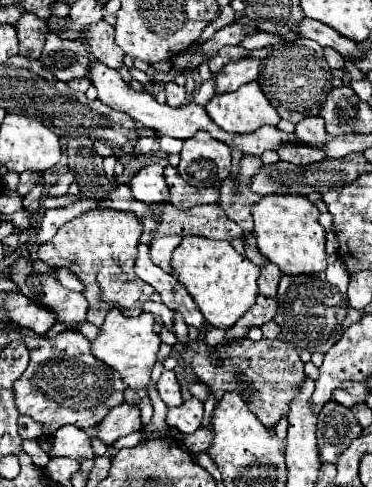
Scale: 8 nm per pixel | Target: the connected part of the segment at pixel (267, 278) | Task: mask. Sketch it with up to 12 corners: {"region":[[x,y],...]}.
{"region":[[274,263],[262,267],[260,295],[276,299],[280,269]]}

